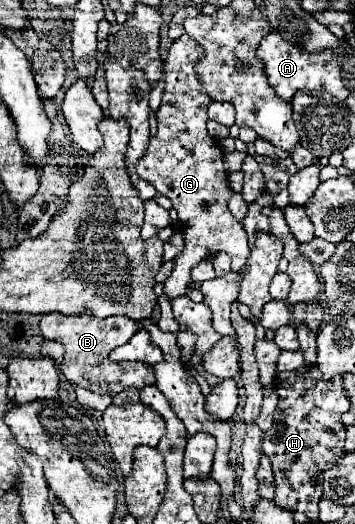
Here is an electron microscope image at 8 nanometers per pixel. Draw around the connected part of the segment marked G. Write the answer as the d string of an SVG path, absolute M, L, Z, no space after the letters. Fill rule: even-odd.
M183 34L171 45L171 49L169 49L169 57L167 57L167 63L165 63L165 89L163 89L163 103L161 103L161 109L159 109L159 113L157 113L157 135L151 139L151 143L149 143L149 147L147 147L147 153L145 153L143 159L139 159L139 163L137 163L137 173L141 175L141 179L149 181L149 183L151 183L151 185L161 193L161 195L165 195L165 197L173 203L173 209L177 211L179 221L181 221L181 225L183 225L185 249L177 255L177 259L175 259L175 269L173 269L171 277L163 283L163 293L165 293L167 297L171 297L171 299L187 295L187 289L191 289L191 269L193 269L193 267L195 267L203 257L211 257L211 255L215 255L217 251L225 251L225 253L233 259L233 271L239 271L239 269L247 263L247 257L249 257L249 245L247 245L247 235L245 235L245 231L243 231L243 225L237 223L235 217L227 211L227 199L229 199L233 193L231 193L231 189L229 189L227 171L225 171L225 167L223 167L223 149L221 148L221 145L215 145L215 139L213 139L213 137L209 135L209 131L207 131L207 107L209 107L211 99L207 97L207 91L203 89L203 85L201 85L201 81L199 81L199 77L197 77L197 71L195 71L195 65L201 61L203 56L204 51L201 46L187 34Z

